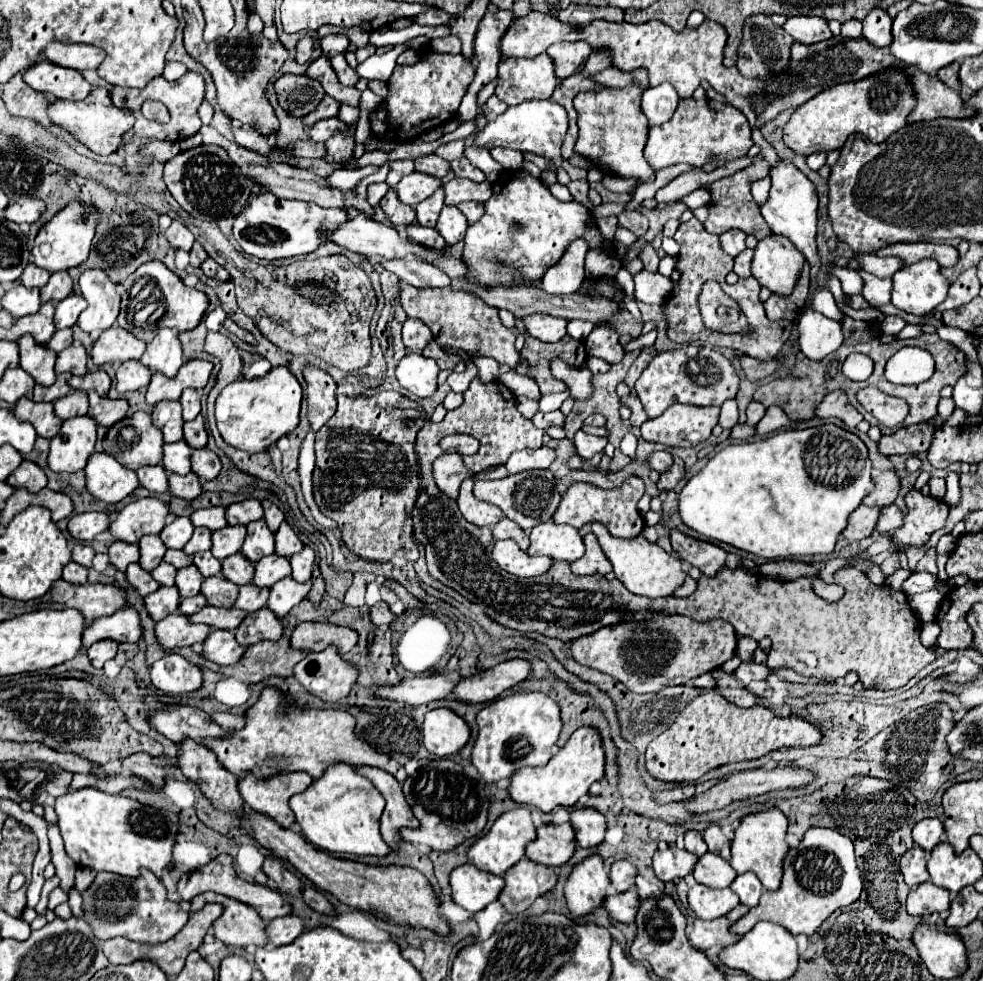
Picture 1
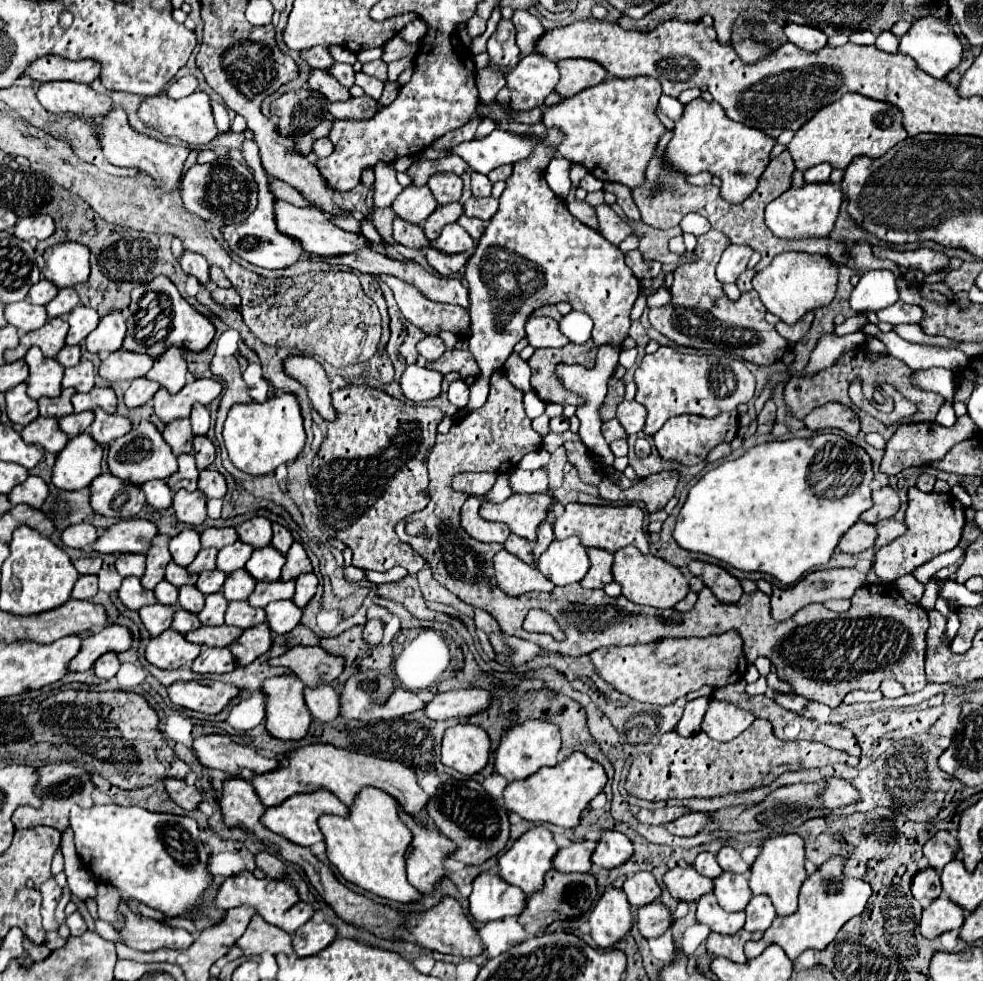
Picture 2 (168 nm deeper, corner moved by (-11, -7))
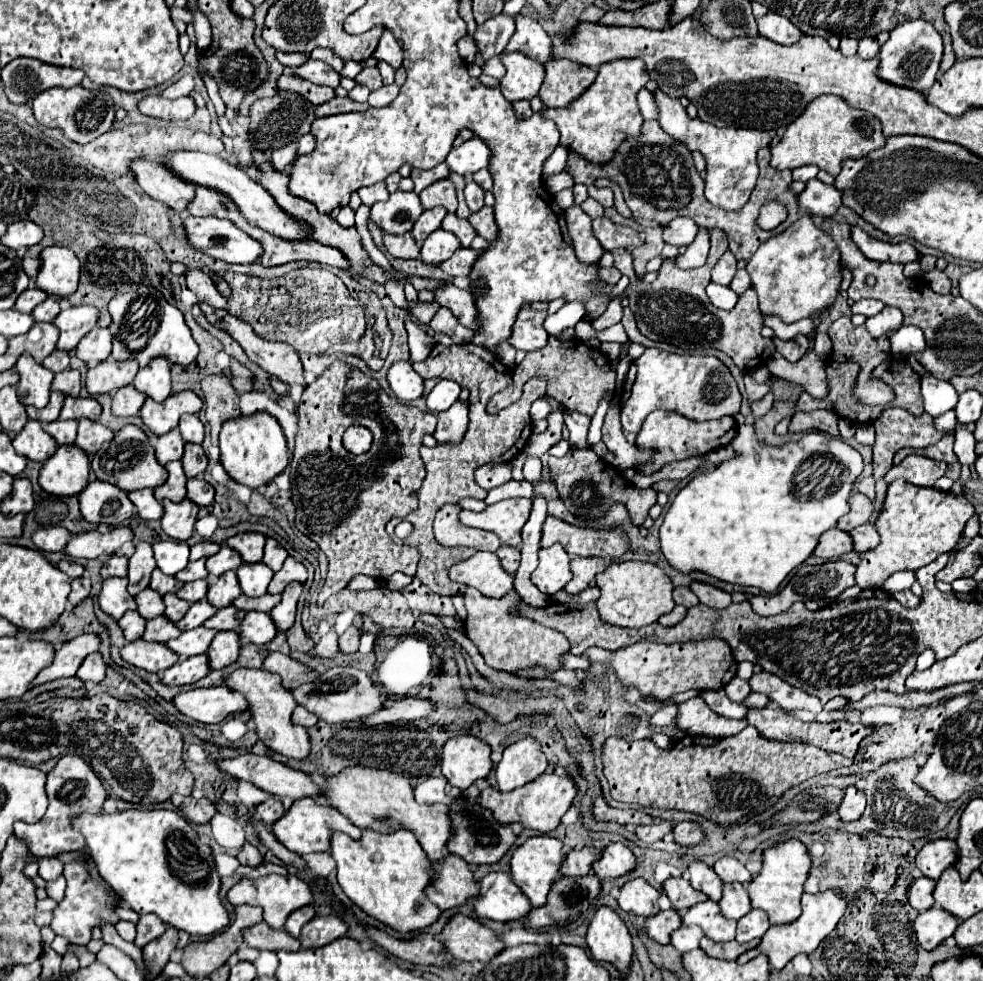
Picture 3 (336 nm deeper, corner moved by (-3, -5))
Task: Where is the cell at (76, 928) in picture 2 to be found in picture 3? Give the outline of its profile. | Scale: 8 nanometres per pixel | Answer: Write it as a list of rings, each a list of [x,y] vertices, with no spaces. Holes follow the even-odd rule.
[[[77,860],[77,862],[69,862],[65,866],[63,872],[65,880],[67,880],[67,890],[65,890],[65,898],[63,902],[59,902],[59,906],[53,910],[53,922],[51,928],[55,930],[55,934],[65,936],[69,942],[73,944],[87,944],[91,940],[91,928],[99,926],[101,920],[115,924],[119,918],[109,910],[109,904],[113,904],[115,900],[107,894],[105,888],[97,886],[95,882],[91,882],[89,874],[87,874],[87,862],[85,860]]]

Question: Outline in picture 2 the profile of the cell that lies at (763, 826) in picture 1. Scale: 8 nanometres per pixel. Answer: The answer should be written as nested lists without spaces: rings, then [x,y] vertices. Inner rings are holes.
[[[781,834],[765,840],[761,846],[761,854],[751,866],[749,888],[757,894],[767,894],[779,916],[789,916],[797,910],[797,896],[801,884],[807,880],[805,872],[805,842],[799,834]]]

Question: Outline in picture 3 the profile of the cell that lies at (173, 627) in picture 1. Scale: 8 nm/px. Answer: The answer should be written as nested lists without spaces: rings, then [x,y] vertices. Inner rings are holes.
[[[141,638],[135,642],[129,642],[121,650],[123,660],[127,660],[131,666],[143,668],[147,672],[163,672],[169,666],[179,662],[179,656],[169,650],[161,642],[143,642]]]

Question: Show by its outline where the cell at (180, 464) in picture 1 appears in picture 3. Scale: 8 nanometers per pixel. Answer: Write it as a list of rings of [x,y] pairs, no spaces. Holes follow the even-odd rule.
[[[175,460],[175,462],[167,462],[165,468],[169,472],[169,478],[163,486],[155,488],[155,498],[157,500],[169,498],[173,502],[181,502],[187,494],[187,488],[185,488],[187,486],[187,476],[183,474],[183,466],[181,466],[179,460]]]

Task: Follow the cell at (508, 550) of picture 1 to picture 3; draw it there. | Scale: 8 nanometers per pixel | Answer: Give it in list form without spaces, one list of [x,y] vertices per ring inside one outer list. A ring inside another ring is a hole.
[[[477,552],[467,562],[451,566],[451,580],[477,588],[481,594],[491,598],[501,598],[513,590],[513,574],[501,568],[497,554]]]

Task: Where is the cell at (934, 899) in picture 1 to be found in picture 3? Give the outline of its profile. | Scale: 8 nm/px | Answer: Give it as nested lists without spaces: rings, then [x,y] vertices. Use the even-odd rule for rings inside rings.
[[[933,906],[929,910],[919,912],[913,926],[915,926],[917,942],[925,950],[933,950],[937,944],[941,944],[945,938],[949,938],[955,932],[959,920],[953,914],[947,914],[947,910]]]

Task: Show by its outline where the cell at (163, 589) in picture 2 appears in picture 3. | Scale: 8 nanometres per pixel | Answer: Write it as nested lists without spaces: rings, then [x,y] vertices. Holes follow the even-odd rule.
[[[151,588],[139,592],[135,596],[135,602],[137,602],[139,614],[143,618],[147,618],[147,620],[163,614],[163,596],[161,594],[155,594],[155,590],[151,590]]]

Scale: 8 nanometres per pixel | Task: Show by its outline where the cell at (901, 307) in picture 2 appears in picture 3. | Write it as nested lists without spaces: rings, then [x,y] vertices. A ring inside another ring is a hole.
[[[859,300],[859,302],[853,302],[853,306],[851,306],[853,314],[865,314],[865,316],[875,316],[883,308],[885,308],[885,304],[879,300]]]

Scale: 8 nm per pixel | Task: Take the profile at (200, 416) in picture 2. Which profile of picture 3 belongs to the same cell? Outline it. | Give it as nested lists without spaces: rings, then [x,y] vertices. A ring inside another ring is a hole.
[[[183,414],[179,422],[179,430],[185,442],[193,442],[193,444],[203,442],[203,422],[199,420],[197,414]]]

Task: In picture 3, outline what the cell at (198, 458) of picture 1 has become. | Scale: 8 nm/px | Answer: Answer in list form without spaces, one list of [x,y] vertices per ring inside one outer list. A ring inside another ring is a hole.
[[[191,478],[187,482],[187,498],[199,506],[209,506],[213,502],[215,490],[209,482],[205,482],[203,478]]]

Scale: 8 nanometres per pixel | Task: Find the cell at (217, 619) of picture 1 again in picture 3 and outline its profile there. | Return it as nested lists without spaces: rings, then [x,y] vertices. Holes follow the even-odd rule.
[[[199,626],[195,630],[189,630],[189,632],[183,632],[179,638],[173,638],[171,642],[167,642],[167,646],[177,652],[179,656],[195,656],[195,654],[203,654],[207,652],[211,640],[215,638],[217,630],[209,630],[205,626]]]

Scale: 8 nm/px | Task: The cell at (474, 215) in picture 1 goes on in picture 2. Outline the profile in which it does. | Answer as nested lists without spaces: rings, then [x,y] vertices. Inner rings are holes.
[[[461,216],[461,218],[457,220],[457,224],[459,224],[459,226],[463,226],[463,228],[469,232],[469,236],[471,236],[475,242],[479,240],[479,236],[483,234],[483,230],[485,230],[485,226],[487,226],[487,224],[483,224],[483,220],[467,218],[467,216]]]

